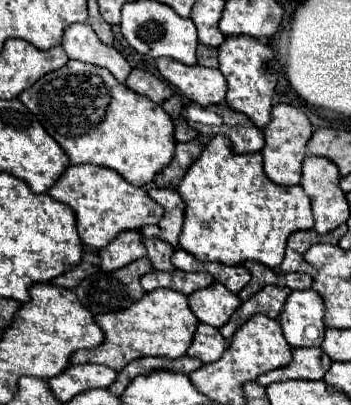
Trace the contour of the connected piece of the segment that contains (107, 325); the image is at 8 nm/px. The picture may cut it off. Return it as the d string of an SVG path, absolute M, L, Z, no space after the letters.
M155 289L151 293L145 293L143 299L139 299L137 303L133 303L123 311L97 315L95 323L101 327L105 335L101 347L91 351L75 351L69 359L71 365L99 363L115 371L121 371L131 359L139 359L139 357L149 357L149 355L167 357L167 359L183 357L187 347L191 345L199 321L191 313L185 295L173 289Z

